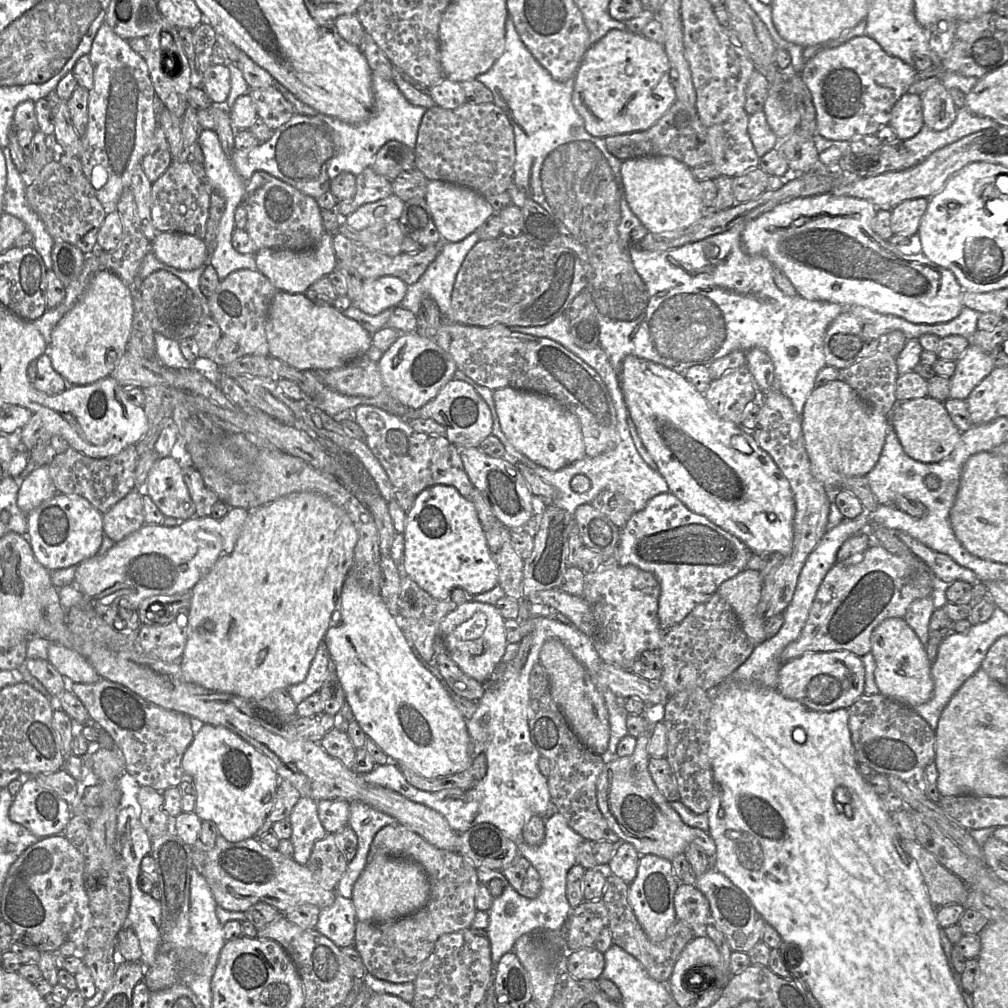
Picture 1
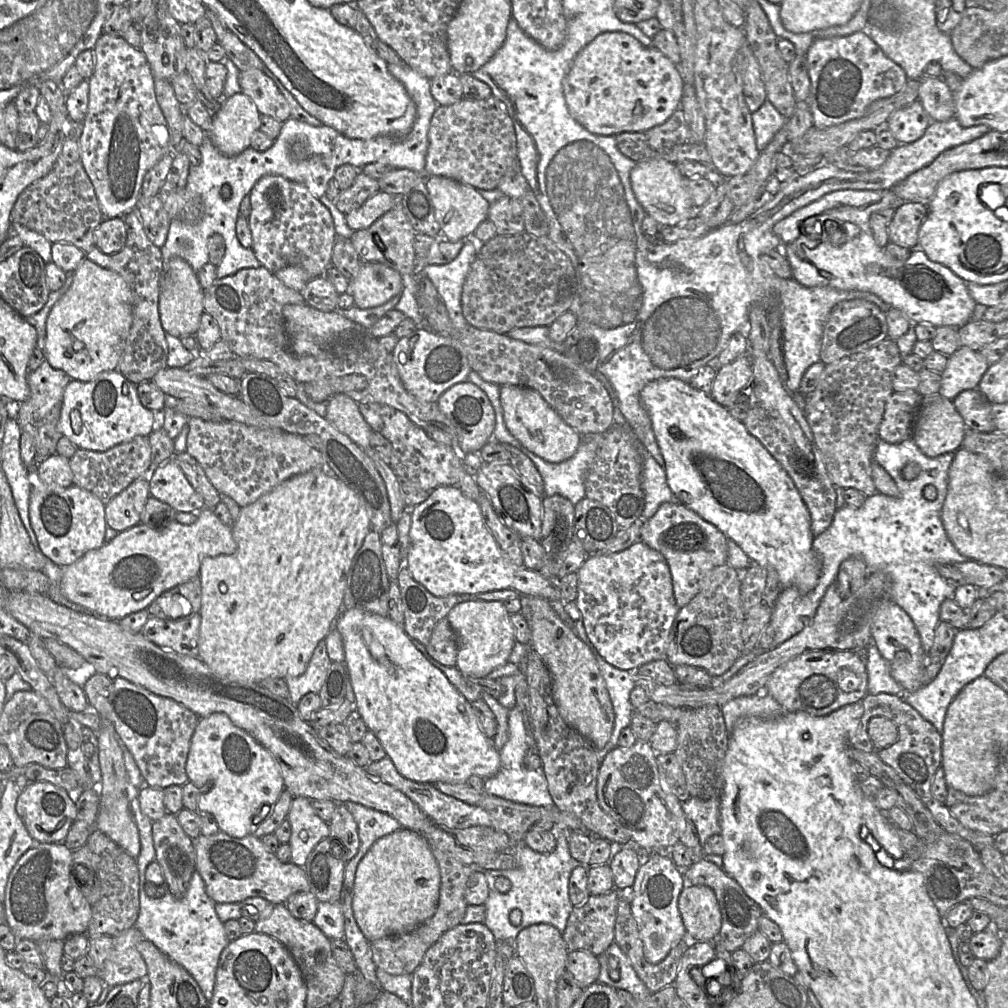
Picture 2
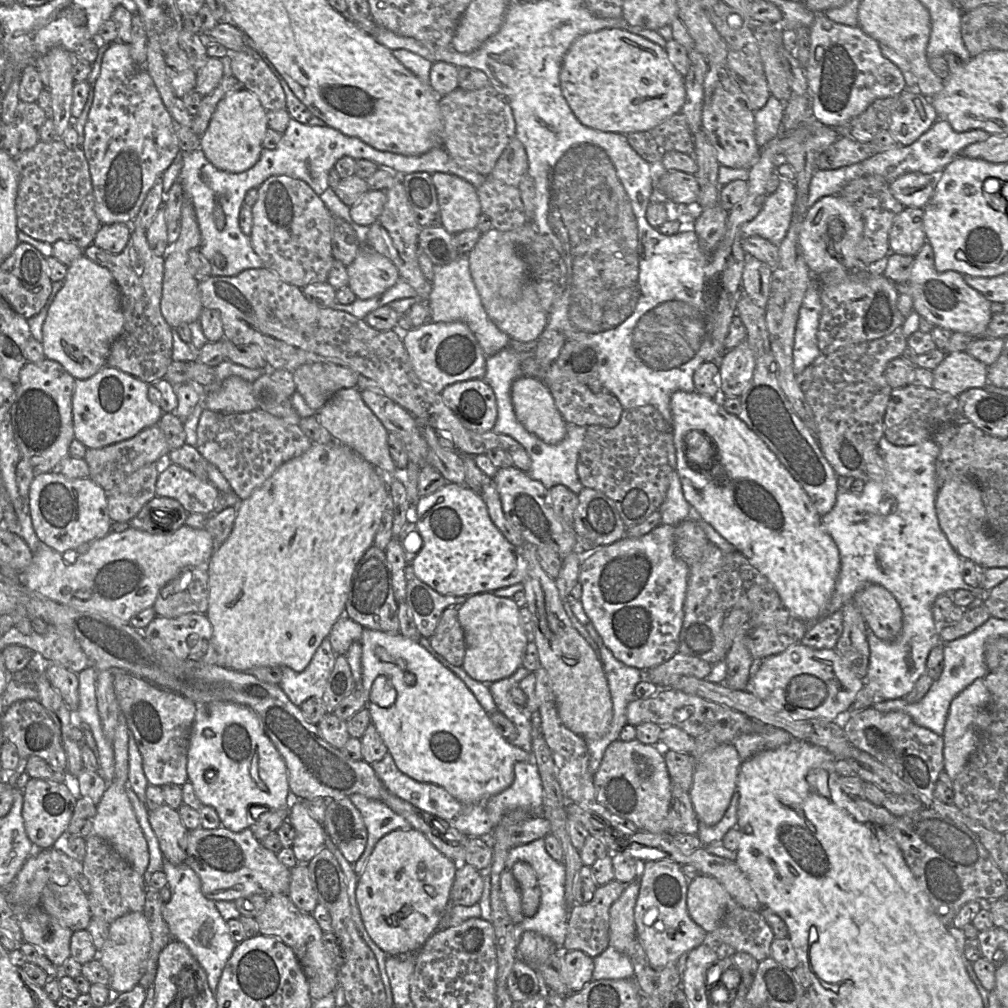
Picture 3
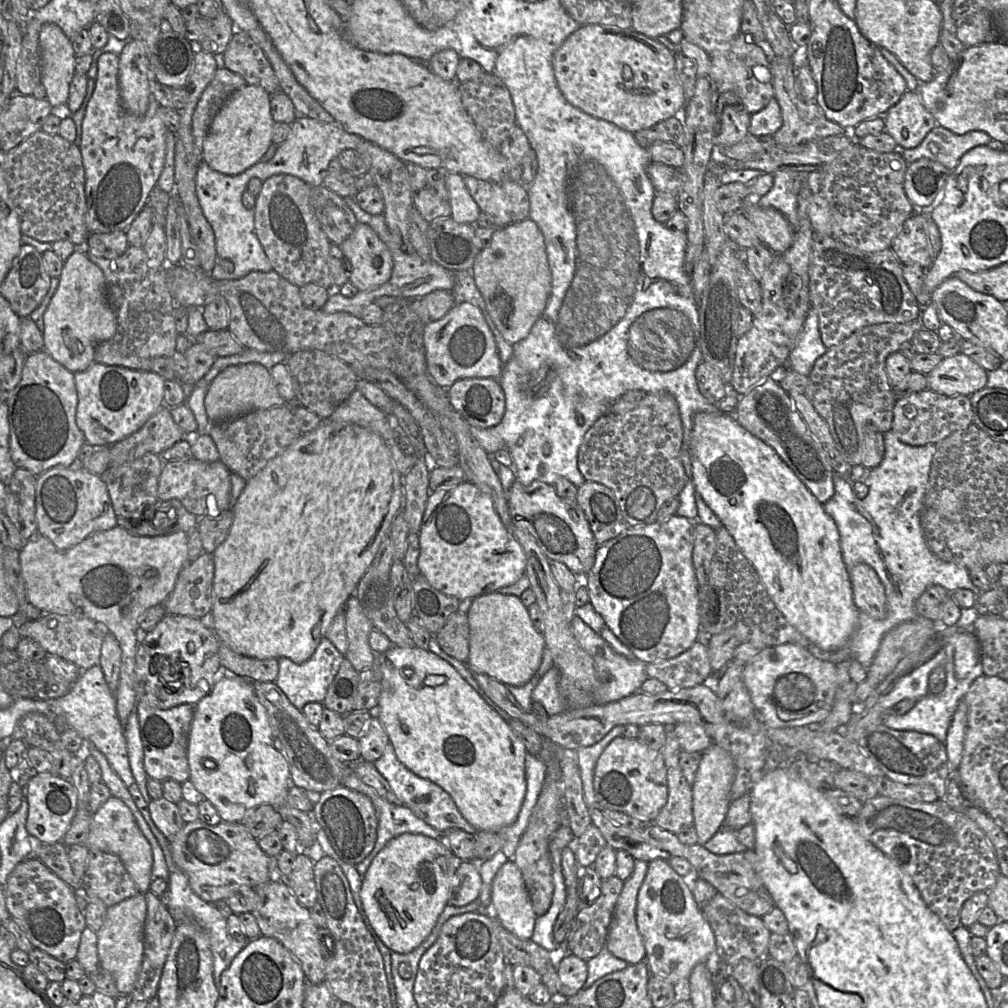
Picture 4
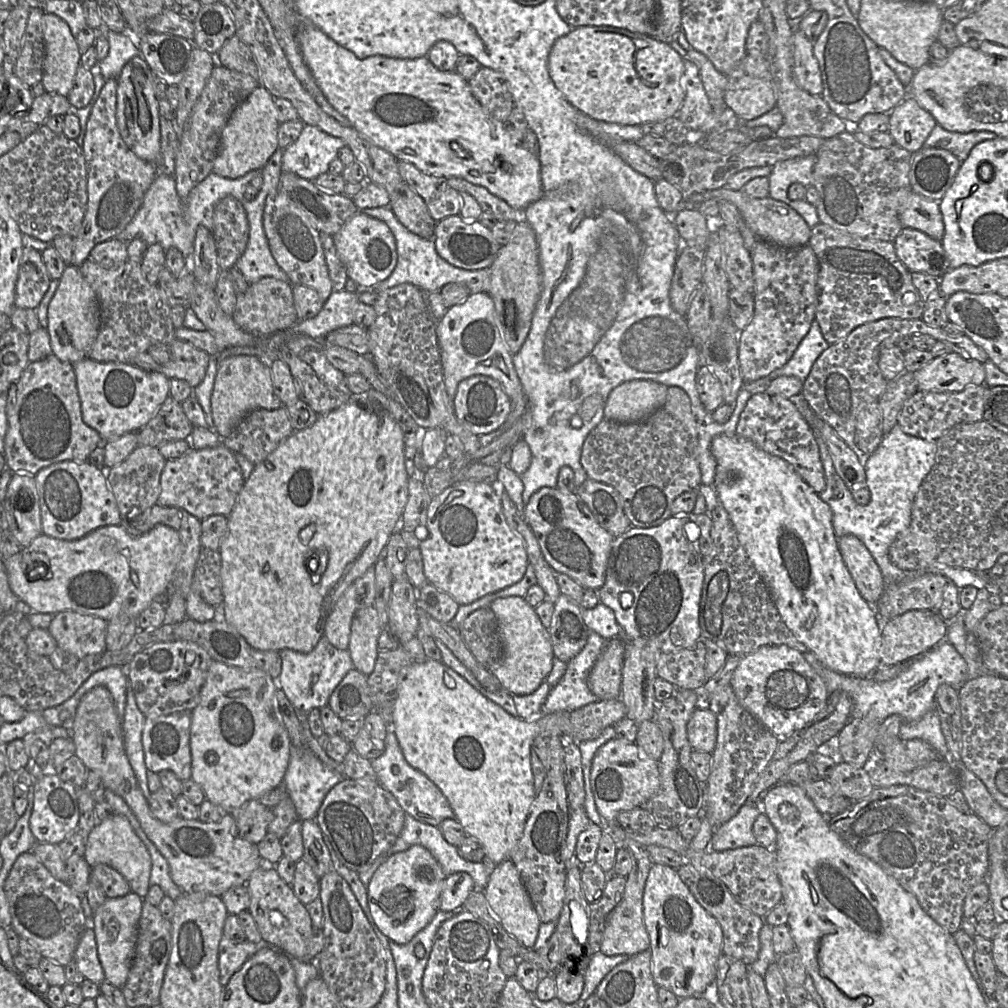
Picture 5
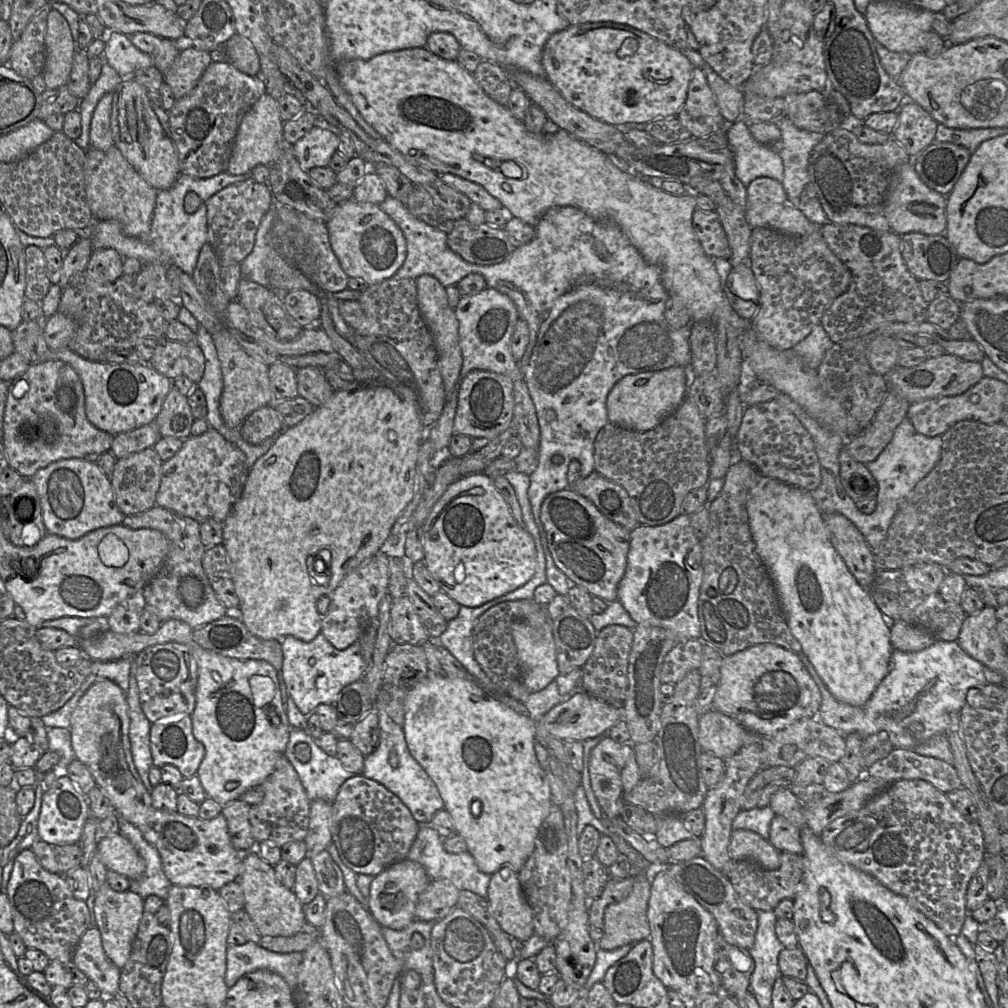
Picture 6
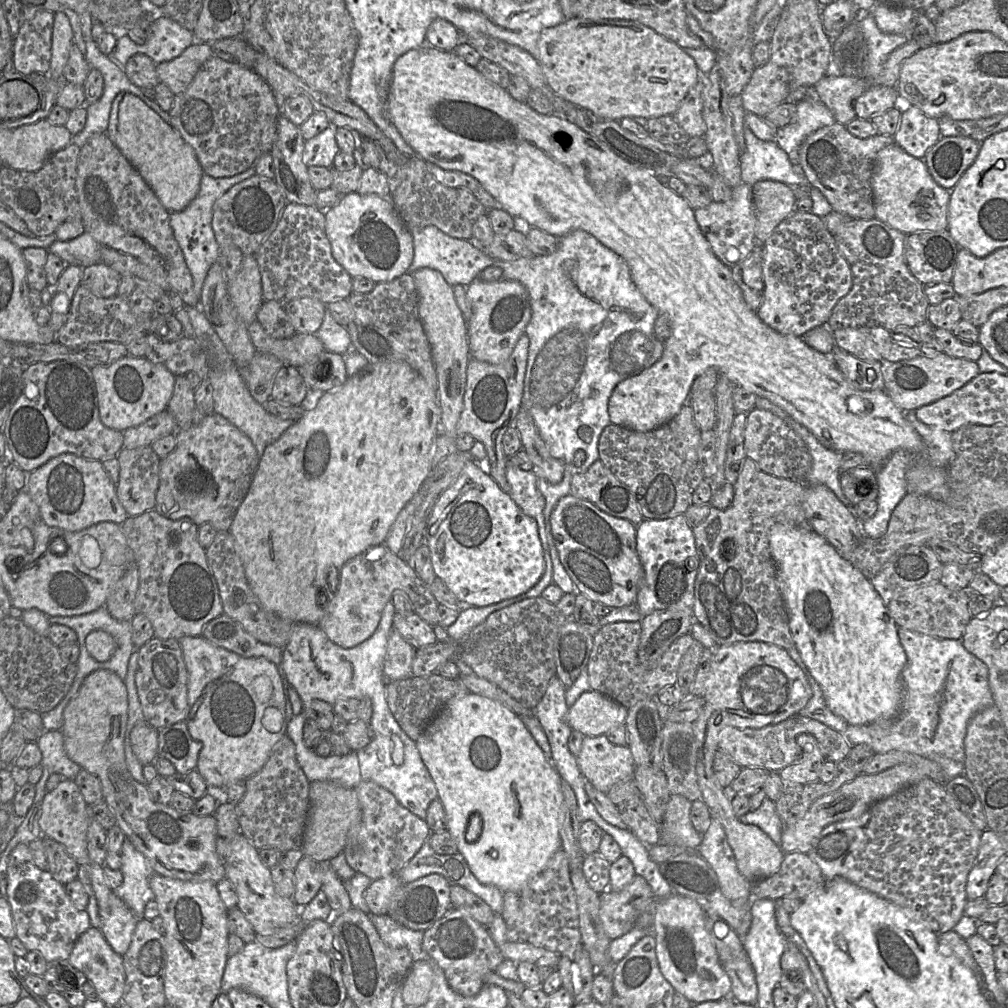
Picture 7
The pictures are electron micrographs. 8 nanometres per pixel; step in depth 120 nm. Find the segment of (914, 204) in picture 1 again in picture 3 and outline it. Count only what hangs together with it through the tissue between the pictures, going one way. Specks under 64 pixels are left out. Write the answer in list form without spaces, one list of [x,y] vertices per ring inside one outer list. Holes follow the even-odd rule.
[[[904,207],[889,232],[890,253],[914,257],[927,242],[923,220],[923,208]]]

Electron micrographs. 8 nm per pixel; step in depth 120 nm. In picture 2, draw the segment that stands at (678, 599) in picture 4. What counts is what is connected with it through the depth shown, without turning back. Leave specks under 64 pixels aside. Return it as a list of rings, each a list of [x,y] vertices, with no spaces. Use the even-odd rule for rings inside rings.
[[[638,540],[629,548],[621,552],[605,555],[588,555],[582,565],[579,567],[579,569],[575,572],[575,574],[577,577],[577,596],[574,600],[574,603],[581,614],[581,620],[583,622],[588,641],[607,663],[621,670],[636,670],[638,666],[651,662],[653,660],[666,660],[668,637],[673,621],[680,608],[678,608],[678,606],[676,605],[676,601],[674,598],[669,567],[664,556],[660,552],[648,547],[642,541]]]

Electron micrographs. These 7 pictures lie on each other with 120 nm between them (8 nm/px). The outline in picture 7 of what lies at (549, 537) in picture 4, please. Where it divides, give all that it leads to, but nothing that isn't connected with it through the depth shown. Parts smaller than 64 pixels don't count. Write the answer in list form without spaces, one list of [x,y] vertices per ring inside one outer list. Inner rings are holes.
[[[571,494],[559,500],[551,514],[550,524],[560,561],[575,584],[576,592],[611,608],[635,606],[644,577],[644,569],[636,549],[637,525],[626,519],[608,515],[591,502]]]

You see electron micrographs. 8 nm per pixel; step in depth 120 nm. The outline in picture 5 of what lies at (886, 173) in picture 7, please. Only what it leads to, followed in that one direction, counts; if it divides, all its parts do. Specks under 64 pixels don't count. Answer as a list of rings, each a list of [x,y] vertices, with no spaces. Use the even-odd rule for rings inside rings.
[[[911,191],[902,205],[899,218],[903,228],[920,230],[939,241],[944,236],[944,222],[939,201],[930,200]]]

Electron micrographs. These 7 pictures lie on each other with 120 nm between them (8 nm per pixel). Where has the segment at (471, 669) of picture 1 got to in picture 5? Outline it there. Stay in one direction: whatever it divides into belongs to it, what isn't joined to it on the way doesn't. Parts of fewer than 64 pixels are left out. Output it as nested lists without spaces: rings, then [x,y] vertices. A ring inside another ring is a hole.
[[[522,597],[497,598],[489,608],[495,614],[502,654],[500,660],[488,668],[511,695],[529,695],[535,692],[553,668],[555,656],[548,629],[541,623],[534,607]]]

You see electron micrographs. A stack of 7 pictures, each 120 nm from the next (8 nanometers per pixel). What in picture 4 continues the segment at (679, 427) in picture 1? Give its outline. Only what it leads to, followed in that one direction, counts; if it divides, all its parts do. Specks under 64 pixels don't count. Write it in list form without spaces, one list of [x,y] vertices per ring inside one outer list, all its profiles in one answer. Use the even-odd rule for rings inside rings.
[[[699,412],[695,414],[690,448],[690,460],[692,466],[692,482],[695,488],[695,493],[702,497],[706,505],[720,520],[721,525],[730,533],[737,547],[745,558],[752,564],[769,597],[787,622],[804,635],[809,643],[816,645],[824,651],[833,651],[843,647],[857,627],[859,611],[853,602],[850,572],[846,569],[842,558],[838,529],[834,520],[825,513],[823,505],[818,502],[806,486],[796,477],[792,470],[778,456],[775,450],[743,428],[737,422],[734,414],[726,414],[723,412]]]

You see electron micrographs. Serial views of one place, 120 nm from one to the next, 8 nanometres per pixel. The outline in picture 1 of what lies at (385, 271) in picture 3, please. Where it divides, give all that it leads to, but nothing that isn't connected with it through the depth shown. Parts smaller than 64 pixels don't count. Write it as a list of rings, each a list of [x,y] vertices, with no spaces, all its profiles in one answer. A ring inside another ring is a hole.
[[[395,276],[365,279],[361,299],[356,306],[368,315],[378,315],[388,308],[398,307],[407,293],[408,285]]]

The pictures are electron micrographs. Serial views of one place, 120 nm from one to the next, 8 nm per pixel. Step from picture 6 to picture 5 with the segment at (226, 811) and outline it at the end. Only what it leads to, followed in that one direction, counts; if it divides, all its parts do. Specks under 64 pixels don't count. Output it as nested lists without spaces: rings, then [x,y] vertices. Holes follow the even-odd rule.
[[[257,799],[249,800],[231,813],[239,837],[257,845],[268,833],[267,827],[273,819],[272,808]]]

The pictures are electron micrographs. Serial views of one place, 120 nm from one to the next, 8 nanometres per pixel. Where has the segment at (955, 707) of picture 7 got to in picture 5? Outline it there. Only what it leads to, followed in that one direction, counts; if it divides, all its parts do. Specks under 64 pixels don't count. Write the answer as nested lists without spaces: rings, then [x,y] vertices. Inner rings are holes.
[[[947,640],[940,642],[936,647],[924,653],[920,658],[912,659],[905,670],[896,678],[886,682],[876,682],[871,677],[857,677],[844,675],[832,671],[825,667],[817,657],[810,651],[803,653],[805,660],[811,665],[816,673],[825,682],[828,695],[833,691],[845,691],[852,699],[853,706],[850,719],[866,719],[881,723],[890,715],[899,715],[903,721],[914,721],[921,718],[927,711],[935,707],[935,693],[941,684],[949,684],[955,689],[960,690],[968,681],[968,666],[963,656],[955,649],[955,647]]]

